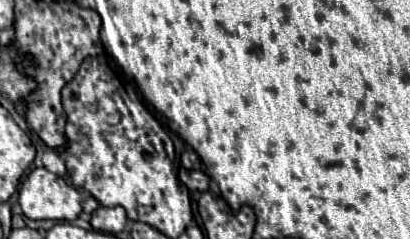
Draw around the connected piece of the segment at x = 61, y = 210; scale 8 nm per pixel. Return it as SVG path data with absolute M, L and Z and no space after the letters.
M44 167L32 169L22 181L18 203L28 219L74 221L82 213L80 193Z

